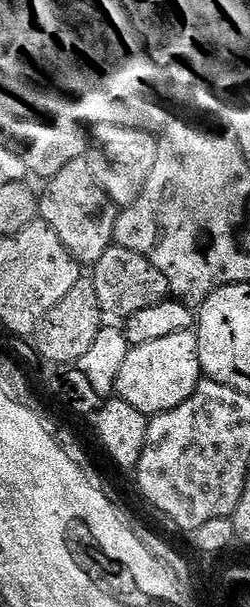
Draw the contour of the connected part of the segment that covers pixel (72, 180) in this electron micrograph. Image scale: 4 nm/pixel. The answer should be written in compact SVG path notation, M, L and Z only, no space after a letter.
M87 158L69 162L43 187L40 192L39 219L51 226L58 238L62 238L62 246L70 250L76 261L82 266L95 266L98 258L102 258L102 254L113 247L118 209L110 194L106 194L106 190L102 190L98 184L98 178L94 178L90 162Z

